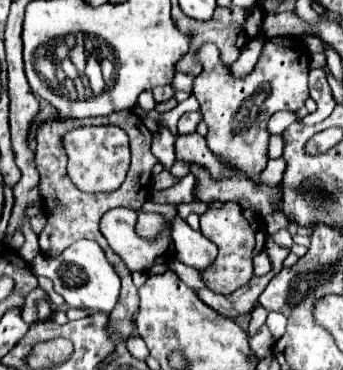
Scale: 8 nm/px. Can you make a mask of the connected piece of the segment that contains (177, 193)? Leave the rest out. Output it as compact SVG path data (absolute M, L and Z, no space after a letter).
M188 173L186 177L180 179L178 185L170 187L170 189L164 189L164 191L154 191L152 193L152 201L154 203L192 203L194 201L194 175Z

